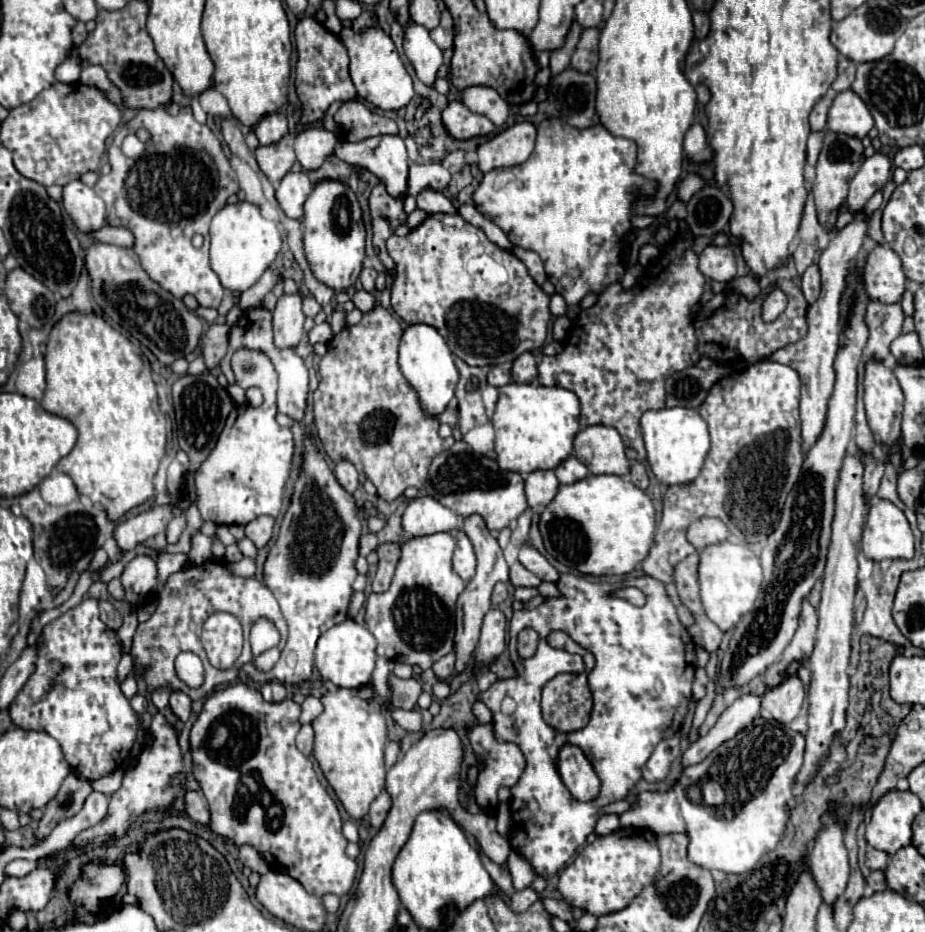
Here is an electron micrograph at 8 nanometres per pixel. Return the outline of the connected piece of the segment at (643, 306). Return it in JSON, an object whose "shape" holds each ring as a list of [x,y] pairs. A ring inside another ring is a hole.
{"shape":[[[687,231],[683,239],[677,239],[675,249],[679,255],[667,255],[667,263],[655,267],[653,277],[645,277],[635,283],[635,289],[623,289],[621,283],[609,285],[595,305],[625,305],[621,315],[587,315],[581,313],[575,321],[575,329],[569,339],[563,343],[563,351],[539,359],[539,383],[545,387],[563,387],[577,393],[581,401],[581,427],[589,425],[609,425],[615,427],[625,443],[639,453],[639,461],[645,461],[645,447],[639,429],[639,419],[649,409],[665,407],[665,379],[667,375],[691,367],[691,353],[697,349],[697,337],[693,331],[693,307],[703,295],[705,277],[697,267],[697,253],[693,251],[693,233]]]}

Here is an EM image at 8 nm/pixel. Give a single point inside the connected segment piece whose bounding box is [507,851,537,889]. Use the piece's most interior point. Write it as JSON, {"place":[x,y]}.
{"place":[522,872]}

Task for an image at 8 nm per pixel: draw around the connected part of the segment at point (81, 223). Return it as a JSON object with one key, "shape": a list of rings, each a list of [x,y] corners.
{"shape":[[[75,181],[63,187],[63,205],[77,229],[91,235],[107,225],[103,199],[85,183]]]}

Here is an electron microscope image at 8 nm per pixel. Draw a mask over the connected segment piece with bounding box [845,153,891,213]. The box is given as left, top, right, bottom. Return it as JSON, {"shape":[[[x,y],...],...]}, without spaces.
{"shape":[[[875,153],[873,157],[865,159],[859,173],[851,181],[849,195],[845,199],[847,211],[851,213],[859,211],[871,199],[871,195],[887,183],[889,175],[891,175],[891,161],[885,155]]]}

